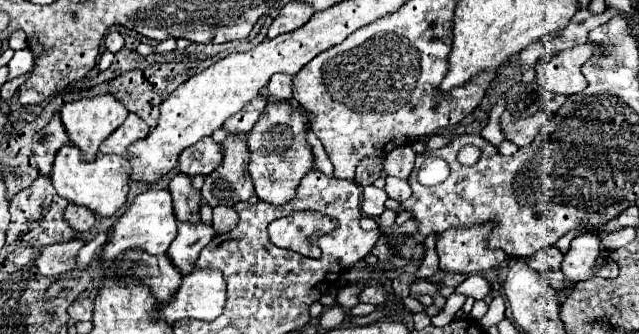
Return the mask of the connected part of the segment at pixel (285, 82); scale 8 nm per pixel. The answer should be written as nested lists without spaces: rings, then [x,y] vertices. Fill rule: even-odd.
[[[277,73],[267,83],[267,89],[277,99],[291,99],[293,97],[293,75],[281,75],[281,73]]]

